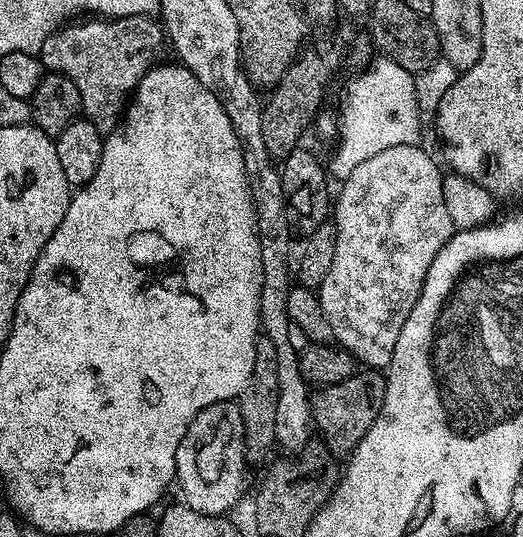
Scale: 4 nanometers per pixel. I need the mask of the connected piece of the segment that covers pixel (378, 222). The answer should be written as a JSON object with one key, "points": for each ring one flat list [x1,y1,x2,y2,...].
{"points":[[419,144,399,145,390,147,390,151,382,151,378,155,373,155,371,159,366,159,366,163,358,163,350,175,343,178,340,194,334,197,334,224,336,227,336,246,334,247,334,263,330,263,330,271,326,271,326,279,318,287,322,311,326,311,326,319,330,319,332,336,335,344,341,349,348,350,361,366,371,367,376,371,387,370,394,355,394,343,398,343,398,335,402,335,402,327,414,311,414,303,418,303,418,295,424,286,426,271,430,271,430,263,434,263,434,255,442,251,442,247,452,238,454,226,450,217,450,211,446,207,446,199,442,195,442,183,444,177,440,169,436,166,436,161,427,153,420,149]]}

